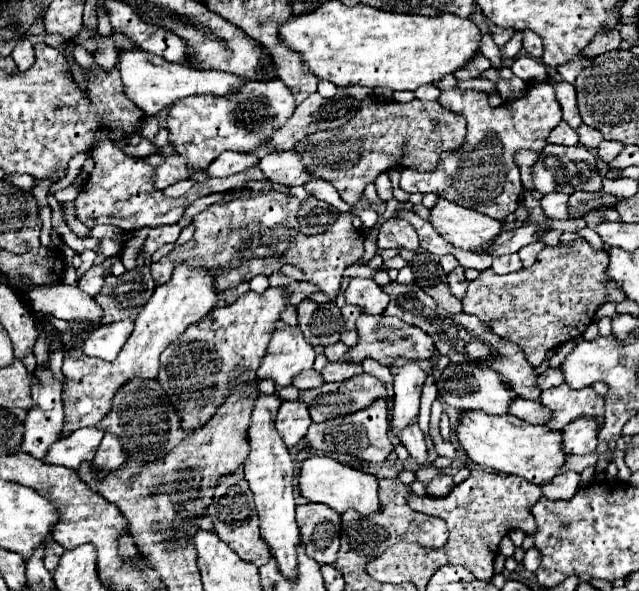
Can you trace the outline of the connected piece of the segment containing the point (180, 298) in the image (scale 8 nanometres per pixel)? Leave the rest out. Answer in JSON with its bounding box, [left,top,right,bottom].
[61,264,217,436]

